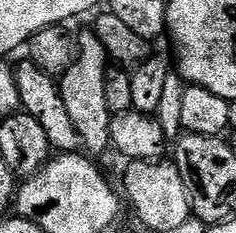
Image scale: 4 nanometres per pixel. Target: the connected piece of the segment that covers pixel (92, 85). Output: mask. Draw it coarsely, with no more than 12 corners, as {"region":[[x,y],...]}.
{"region":[[95,32],[78,38],[58,82],[62,104],[92,156],[112,144],[110,59]]}

